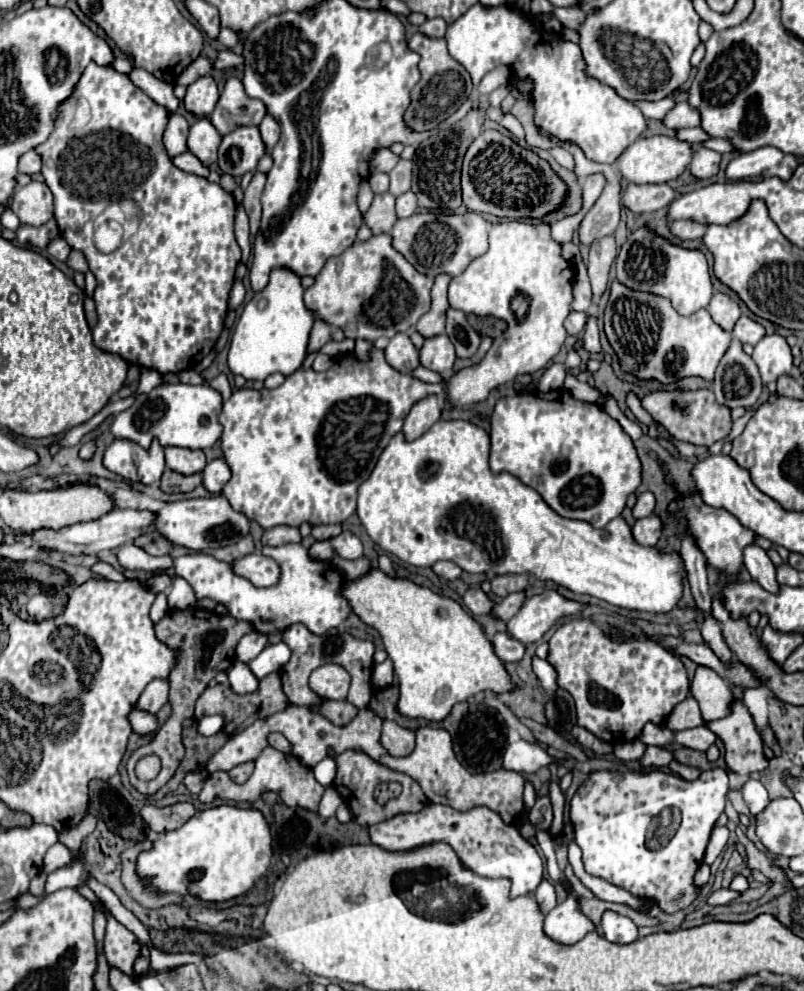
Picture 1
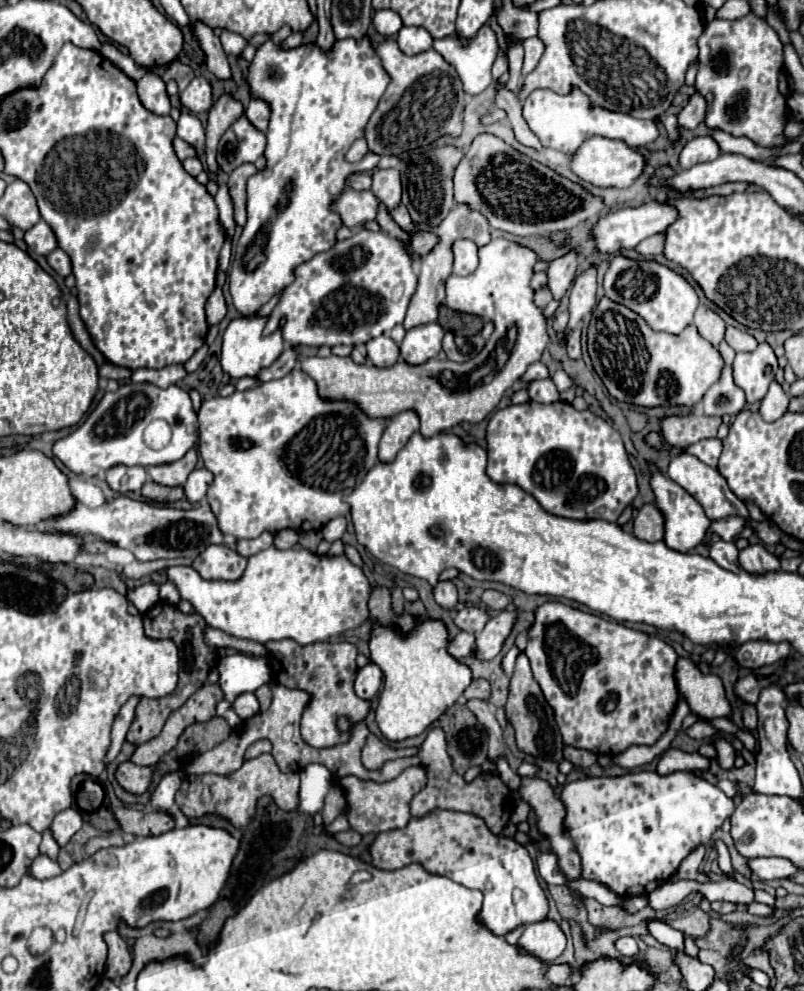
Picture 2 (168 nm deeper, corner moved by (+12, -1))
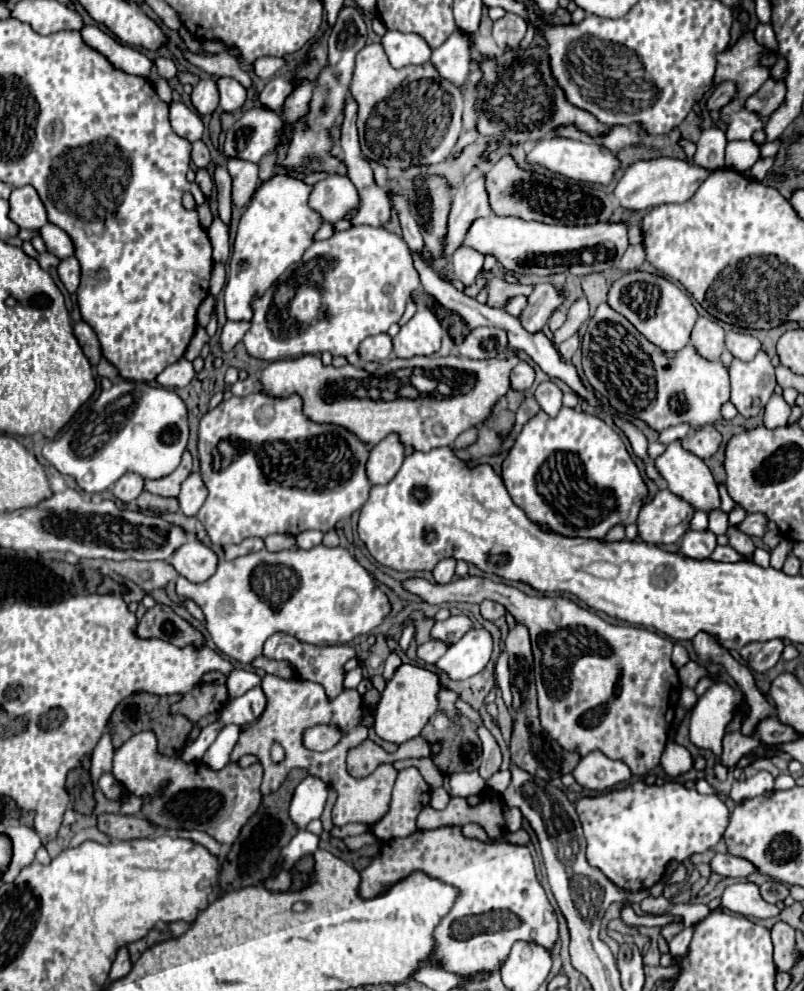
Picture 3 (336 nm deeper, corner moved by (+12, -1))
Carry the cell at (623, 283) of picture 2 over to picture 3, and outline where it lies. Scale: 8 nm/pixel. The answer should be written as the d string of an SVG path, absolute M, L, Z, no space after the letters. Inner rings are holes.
M642 270L626 272L618 280L614 280L608 290L608 304L616 312L624 314L652 344L656 344L664 352L678 352L682 346L686 346L692 326L698 318L698 312L684 290L674 286L664 276Z

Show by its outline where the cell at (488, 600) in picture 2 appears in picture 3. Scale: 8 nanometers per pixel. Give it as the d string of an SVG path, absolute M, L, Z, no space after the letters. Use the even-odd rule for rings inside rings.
M484 600L480 604L480 614L486 618L486 620L498 620L500 616L506 614L506 608L498 602L492 602L492 600Z

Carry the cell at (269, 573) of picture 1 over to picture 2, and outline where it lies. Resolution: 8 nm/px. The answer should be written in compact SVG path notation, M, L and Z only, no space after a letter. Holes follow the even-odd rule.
M208 546L202 554L192 560L192 568L204 580L236 580L246 568L246 558L226 546Z

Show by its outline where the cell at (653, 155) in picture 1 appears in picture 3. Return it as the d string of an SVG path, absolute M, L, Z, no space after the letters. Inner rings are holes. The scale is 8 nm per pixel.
M544 138L536 144L536 148L528 154L528 162L540 164L552 172L558 172L566 178L580 180L580 182L592 182L592 184L602 184L608 186L614 180L614 172L620 166L620 160L616 154L606 150L600 144L586 144L570 138Z

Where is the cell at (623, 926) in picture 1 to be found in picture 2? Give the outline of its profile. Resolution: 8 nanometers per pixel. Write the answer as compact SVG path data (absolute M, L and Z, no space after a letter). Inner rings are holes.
M626 936L626 938L620 938L616 942L616 948L618 952L624 956L624 958L634 958L638 954L638 942L632 938L632 936Z

